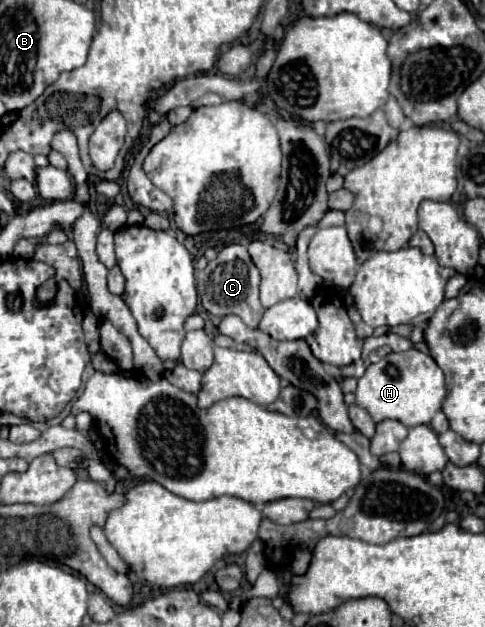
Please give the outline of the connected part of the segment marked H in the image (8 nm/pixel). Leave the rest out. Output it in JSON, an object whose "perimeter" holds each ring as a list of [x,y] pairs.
{"perimeter":[[[410,349],[404,353],[386,355],[382,361],[372,363],[358,379],[356,405],[366,409],[370,417],[380,423],[382,419],[396,419],[406,427],[428,425],[434,413],[442,407],[446,397],[444,373],[436,361],[422,351]]]}

